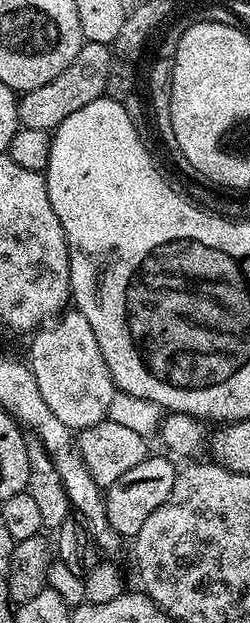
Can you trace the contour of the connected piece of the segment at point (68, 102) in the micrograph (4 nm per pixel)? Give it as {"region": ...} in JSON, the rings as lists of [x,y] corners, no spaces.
{"region":[[[85,42],[80,48],[77,58],[57,74],[45,86],[37,86],[37,90],[29,90],[18,97],[19,123],[22,127],[33,130],[51,132],[63,122],[73,110],[81,110],[81,106],[89,106],[89,102],[100,99],[105,93],[105,82],[109,78],[109,66],[113,52],[108,45]]]}

